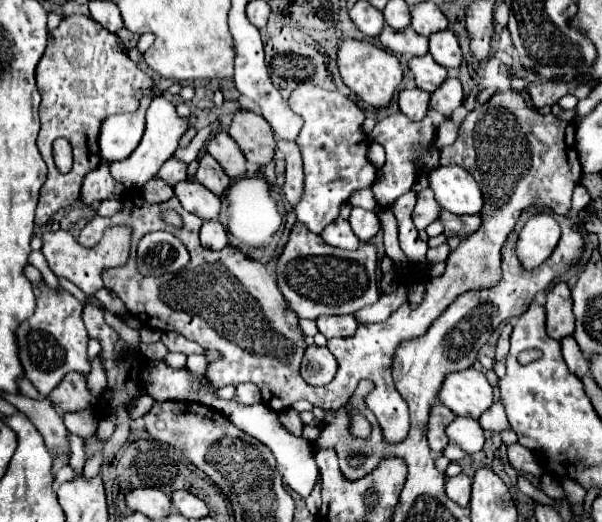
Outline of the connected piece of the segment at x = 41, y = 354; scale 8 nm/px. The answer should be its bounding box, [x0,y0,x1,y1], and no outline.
[17,283,89,395]

